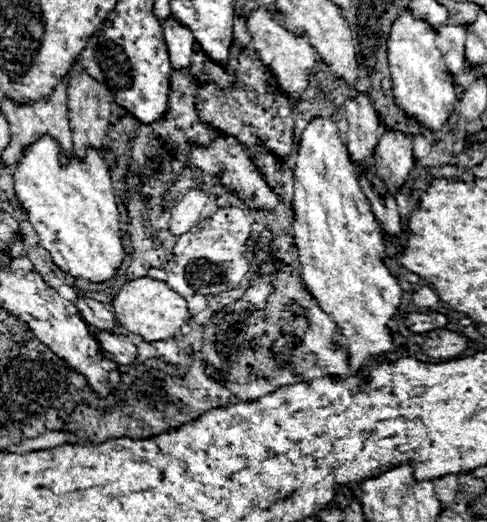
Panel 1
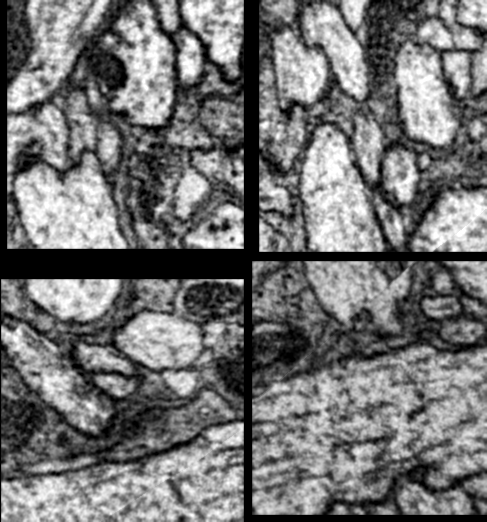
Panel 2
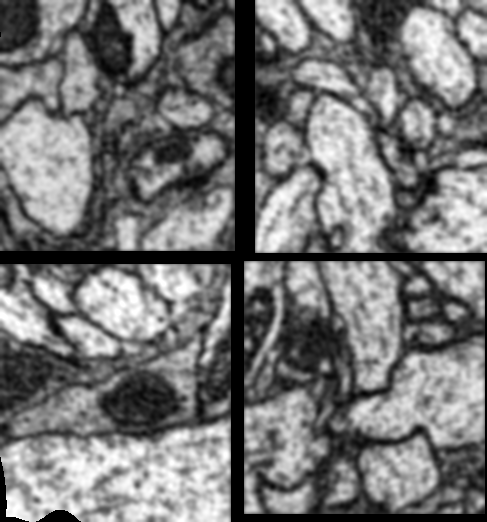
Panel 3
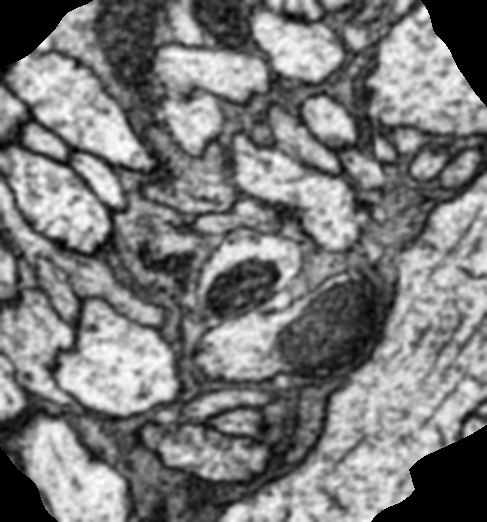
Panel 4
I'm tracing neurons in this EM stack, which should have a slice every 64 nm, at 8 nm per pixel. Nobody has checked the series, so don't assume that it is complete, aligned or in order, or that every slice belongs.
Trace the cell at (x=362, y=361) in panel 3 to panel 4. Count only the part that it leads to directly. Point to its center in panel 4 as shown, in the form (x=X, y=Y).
(x=274, y=177)

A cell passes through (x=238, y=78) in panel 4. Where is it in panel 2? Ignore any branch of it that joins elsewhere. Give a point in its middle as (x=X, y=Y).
(x=320, y=25)

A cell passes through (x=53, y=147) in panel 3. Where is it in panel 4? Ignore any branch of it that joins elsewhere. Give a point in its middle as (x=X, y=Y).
(x=120, y=367)

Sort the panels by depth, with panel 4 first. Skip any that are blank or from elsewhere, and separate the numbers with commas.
4, 2, 1, 3

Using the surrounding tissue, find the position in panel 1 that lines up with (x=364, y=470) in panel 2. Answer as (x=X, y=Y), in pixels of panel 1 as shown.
(x=333, y=484)

